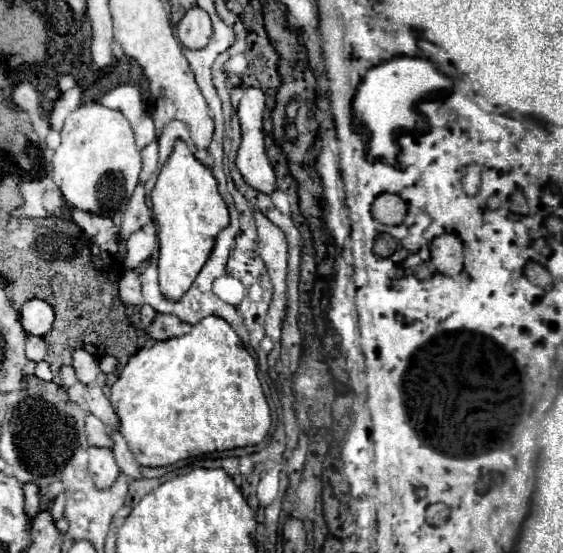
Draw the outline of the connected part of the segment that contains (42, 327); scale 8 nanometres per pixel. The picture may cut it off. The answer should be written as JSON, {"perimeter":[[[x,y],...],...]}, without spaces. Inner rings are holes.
{"perimeter":[[[32,298],[22,304],[20,308],[20,322],[28,334],[44,336],[50,332],[52,322],[54,322],[54,310],[48,302],[40,298]]]}

